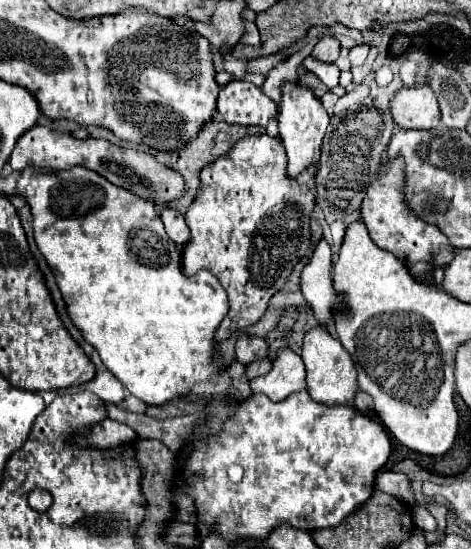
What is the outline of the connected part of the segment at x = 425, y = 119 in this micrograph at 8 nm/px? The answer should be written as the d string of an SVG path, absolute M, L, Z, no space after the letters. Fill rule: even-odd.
M429 85L399 89L391 101L393 121L403 129L433 129L439 125L439 105Z

